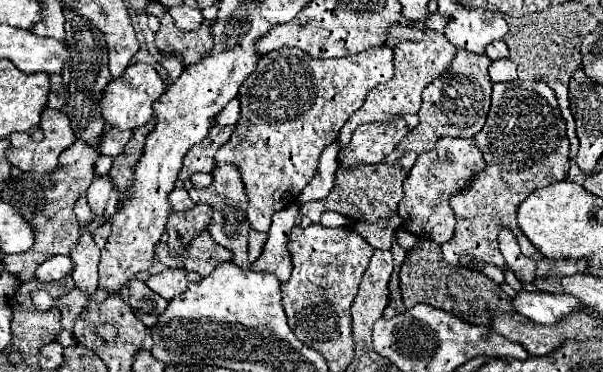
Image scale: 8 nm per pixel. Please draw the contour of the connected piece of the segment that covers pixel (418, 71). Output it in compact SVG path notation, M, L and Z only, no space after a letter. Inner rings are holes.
M424 35L422 41L412 43L412 41L402 41L394 47L394 77L386 83L376 85L364 105L346 121L346 125L340 129L338 135L338 145L340 151L346 149L346 145L350 143L350 137L354 133L354 129L362 123L374 123L374 121L390 121L390 117L404 117L404 115L414 115L420 109L420 93L424 91L424 87L434 81L436 77L440 77L444 71L448 71L452 59L456 55L456 47L450 45L450 41L446 41L444 35Z

